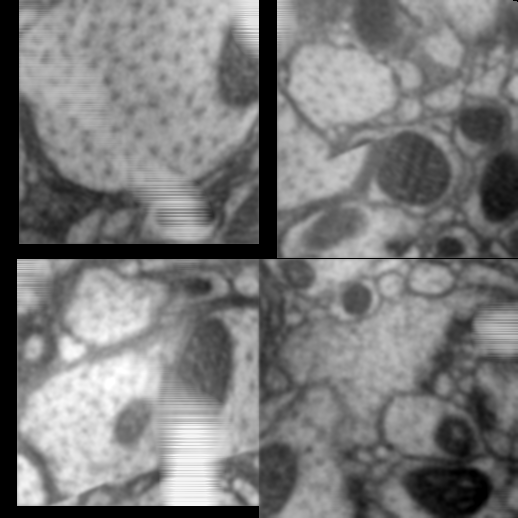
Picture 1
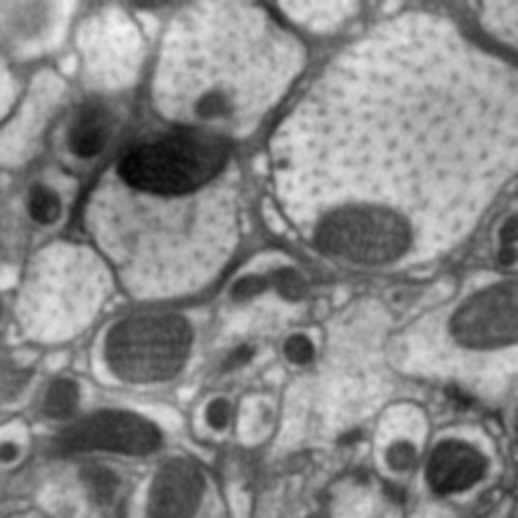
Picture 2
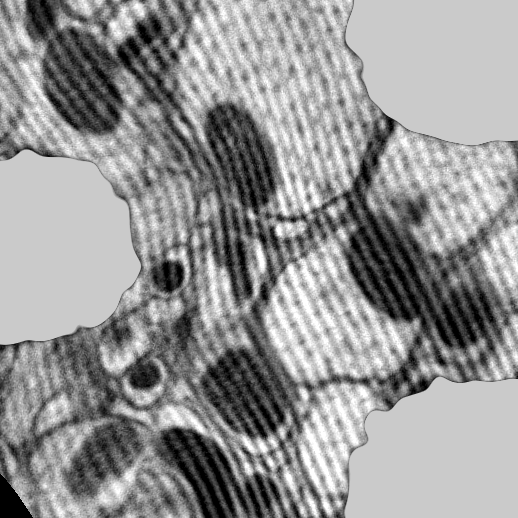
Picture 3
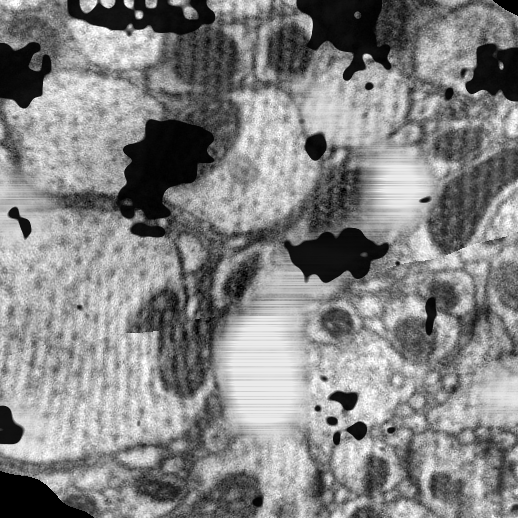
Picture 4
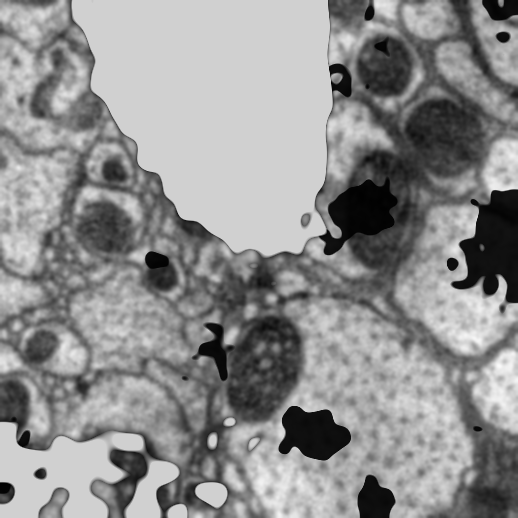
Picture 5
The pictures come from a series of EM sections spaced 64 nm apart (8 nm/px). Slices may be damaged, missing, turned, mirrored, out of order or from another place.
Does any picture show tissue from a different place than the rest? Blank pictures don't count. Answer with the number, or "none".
none

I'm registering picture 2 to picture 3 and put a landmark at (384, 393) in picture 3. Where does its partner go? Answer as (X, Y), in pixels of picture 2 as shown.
(72, 233)

